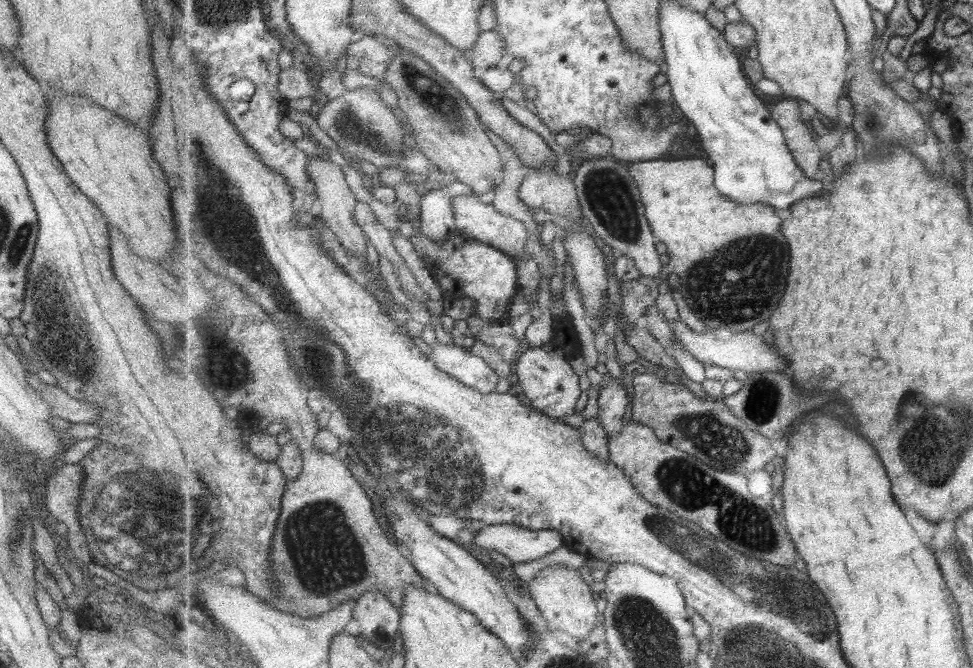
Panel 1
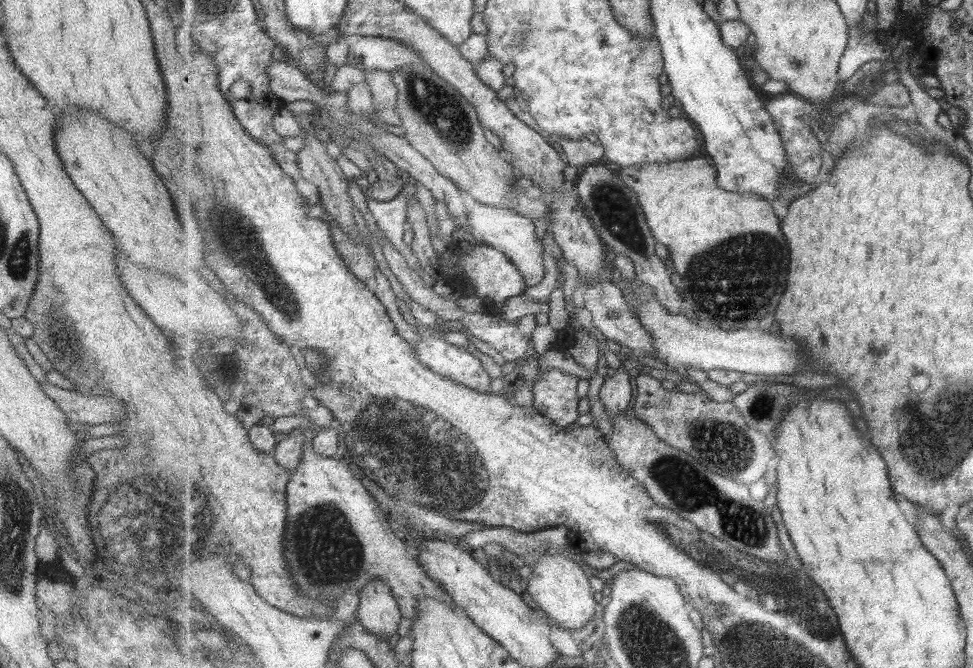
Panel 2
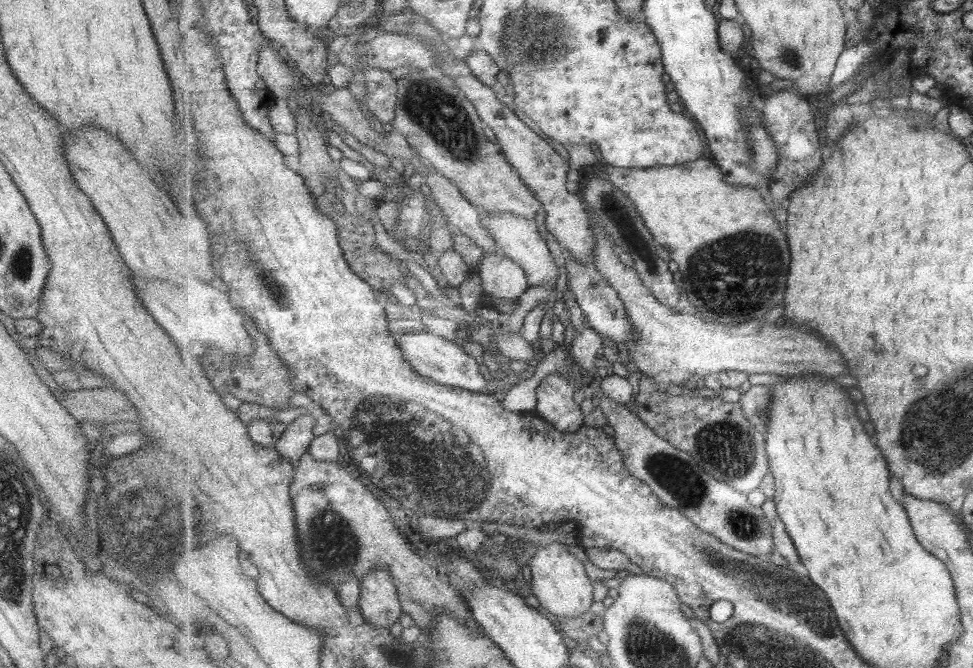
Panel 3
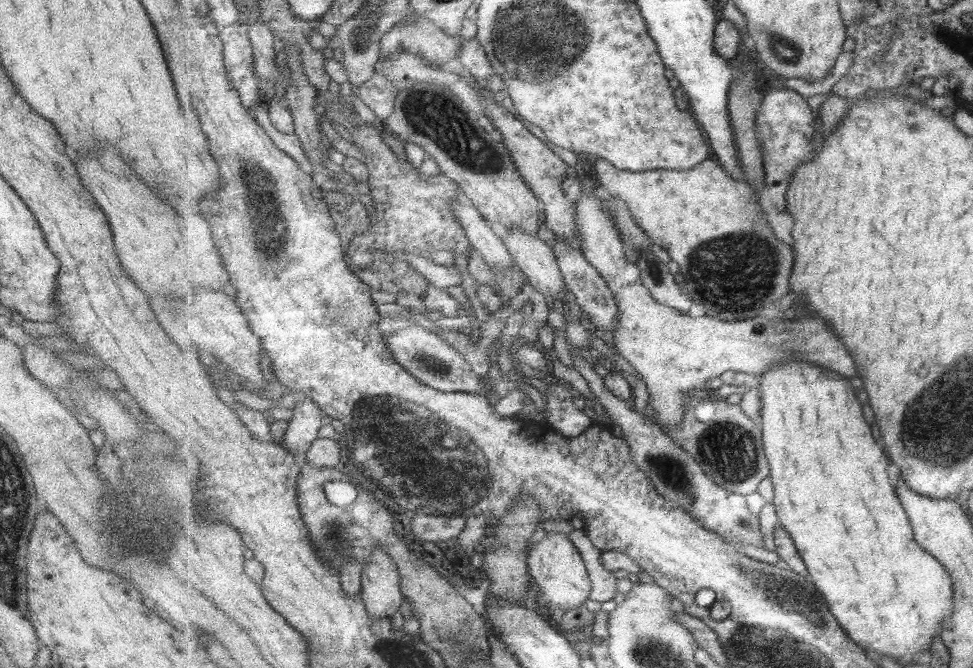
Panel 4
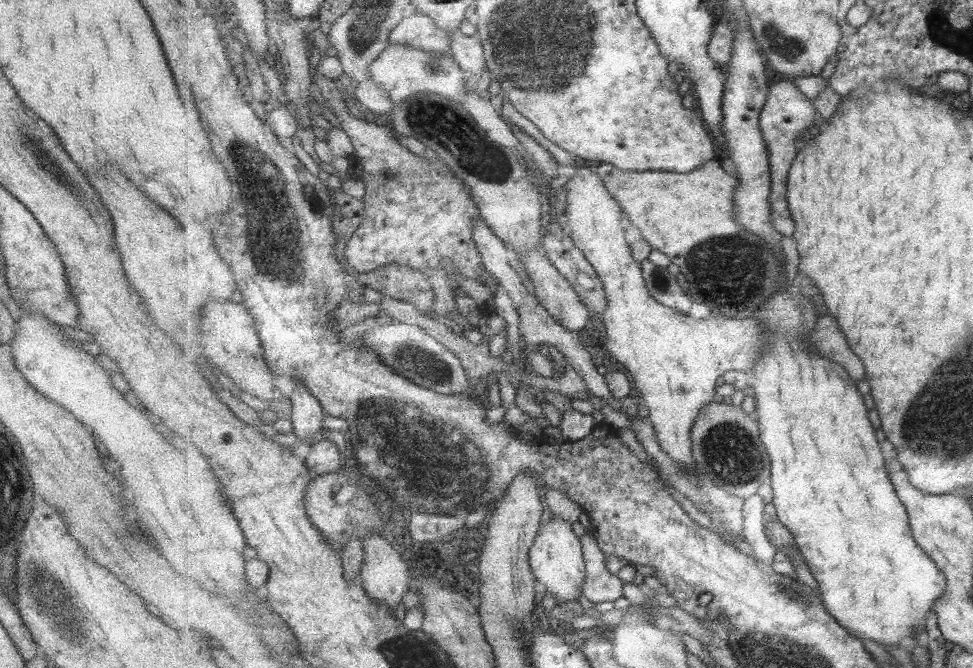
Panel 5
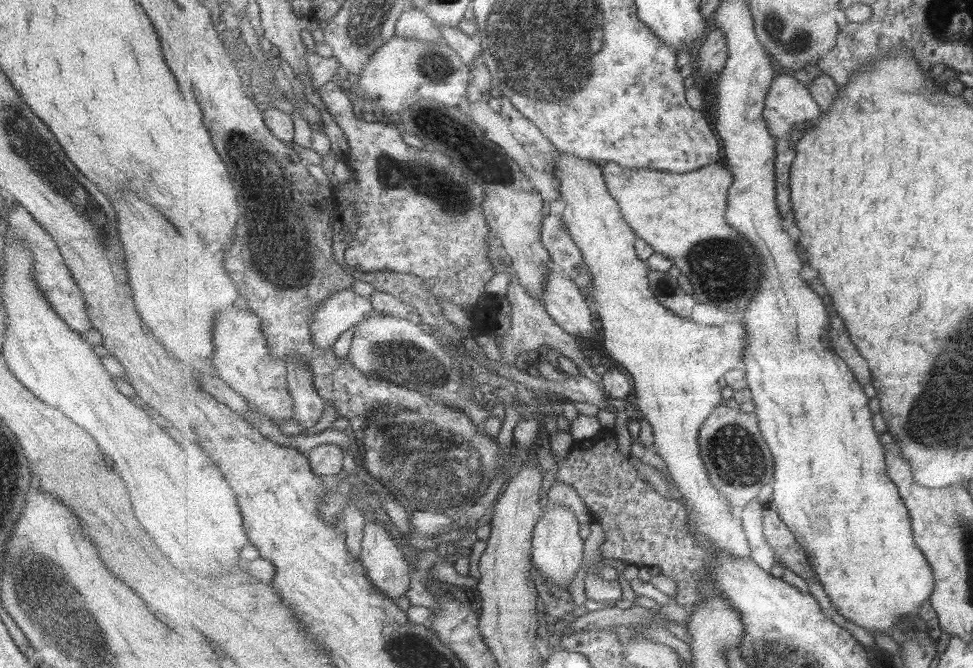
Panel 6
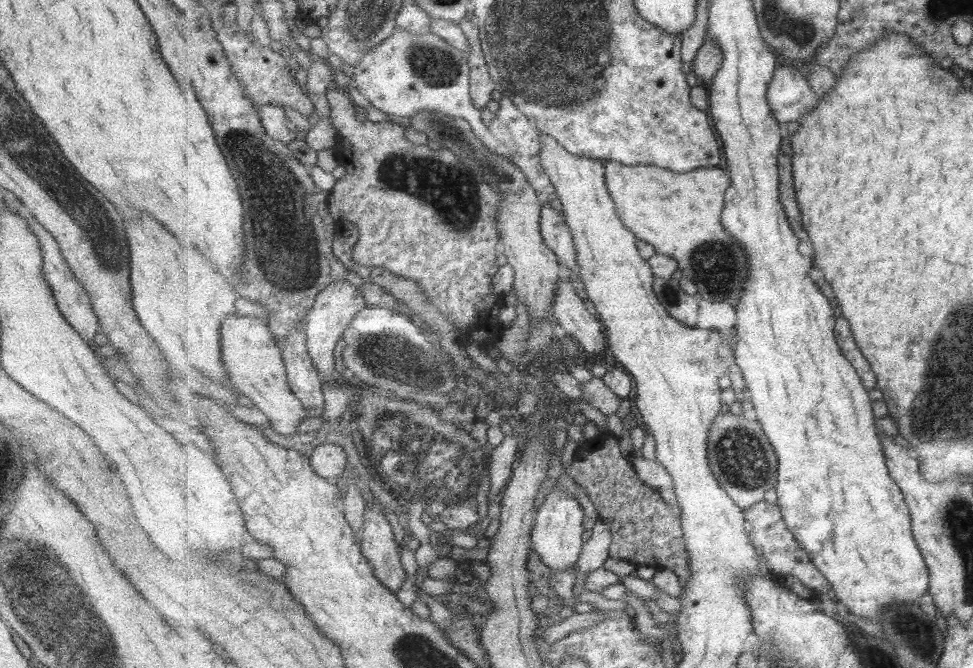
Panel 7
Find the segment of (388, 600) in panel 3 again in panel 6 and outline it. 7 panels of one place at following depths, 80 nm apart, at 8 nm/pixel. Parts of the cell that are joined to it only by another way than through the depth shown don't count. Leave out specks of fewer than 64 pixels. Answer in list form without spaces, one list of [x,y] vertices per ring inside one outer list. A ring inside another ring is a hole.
[[[370,514],[368,517],[362,542],[362,556],[359,559],[365,567],[366,575],[373,583],[373,587],[386,594],[389,598],[401,598],[409,590],[413,566],[410,565],[410,561],[403,555],[393,537],[387,534],[381,525],[378,525],[378,520],[372,518]]]

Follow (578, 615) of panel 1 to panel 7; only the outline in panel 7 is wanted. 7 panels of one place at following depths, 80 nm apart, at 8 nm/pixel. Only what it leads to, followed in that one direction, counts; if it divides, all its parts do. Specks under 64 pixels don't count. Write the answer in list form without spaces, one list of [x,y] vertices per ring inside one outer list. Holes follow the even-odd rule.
[[[554,485],[539,507],[536,525],[532,530],[532,546],[552,572],[563,572],[575,566],[582,556],[582,550],[586,543],[583,542],[585,512],[575,498],[573,493],[569,494]]]

